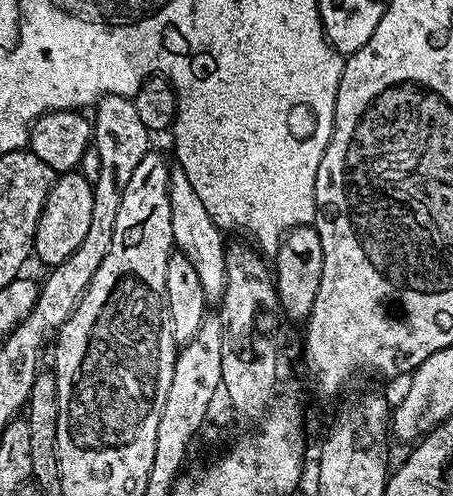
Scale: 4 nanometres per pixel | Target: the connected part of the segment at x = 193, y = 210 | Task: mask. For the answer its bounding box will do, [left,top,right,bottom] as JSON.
[169,166,227,301]

